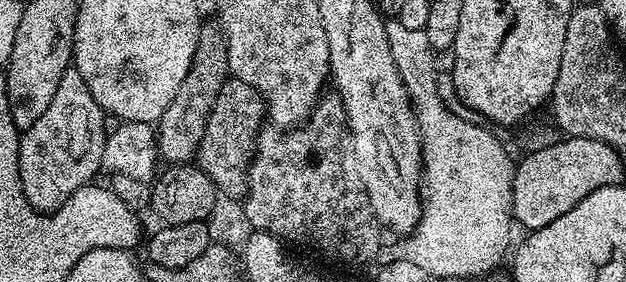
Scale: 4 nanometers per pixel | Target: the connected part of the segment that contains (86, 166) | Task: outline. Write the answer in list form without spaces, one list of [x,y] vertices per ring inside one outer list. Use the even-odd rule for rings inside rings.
[[[69,67],[58,83],[58,91],[54,91],[54,99],[50,99],[50,107],[42,111],[42,115],[32,126],[23,130],[20,135],[20,154],[18,167],[20,168],[20,186],[26,199],[39,213],[52,213],[59,209],[66,199],[78,191],[78,187],[89,184],[96,172],[102,169],[102,151],[104,150],[104,129],[106,114],[100,104],[90,95],[90,87],[86,87],[86,79],[74,67]]]

